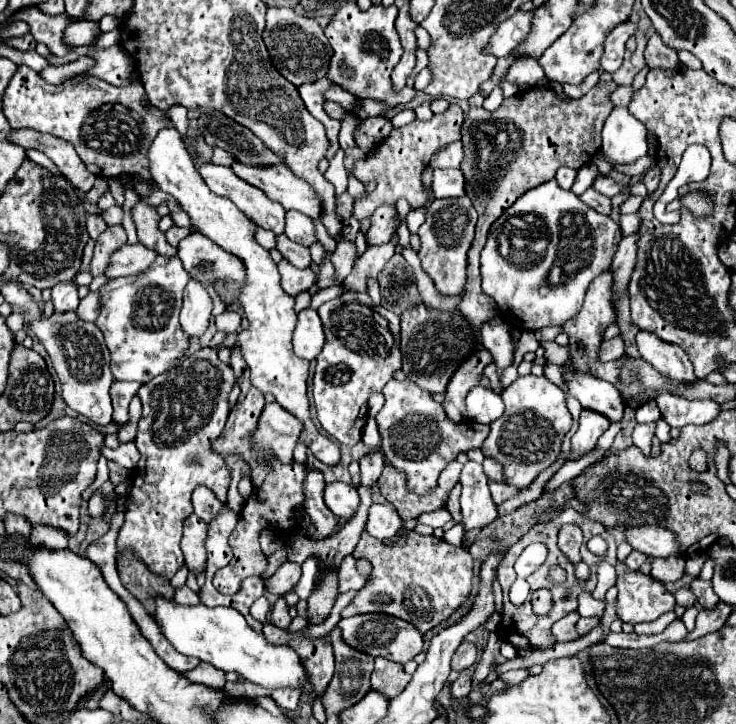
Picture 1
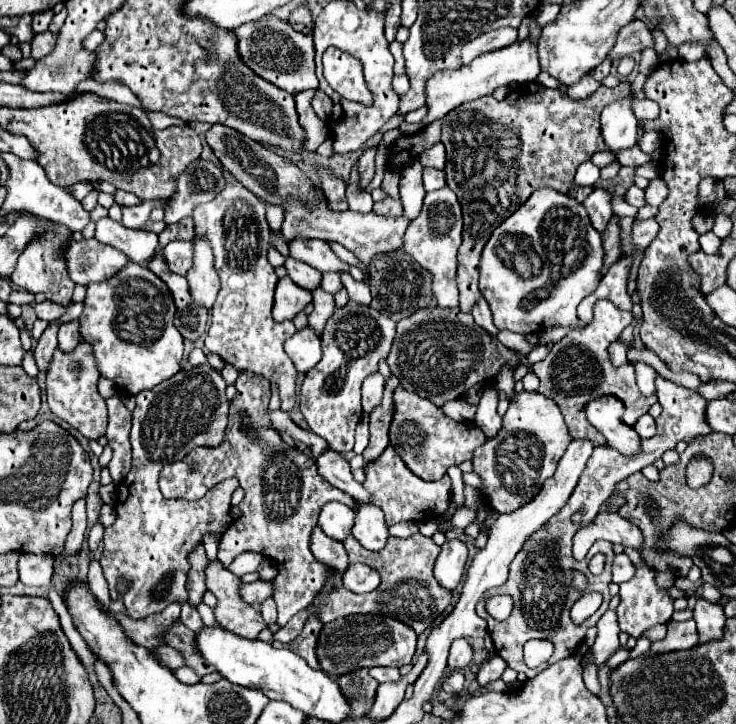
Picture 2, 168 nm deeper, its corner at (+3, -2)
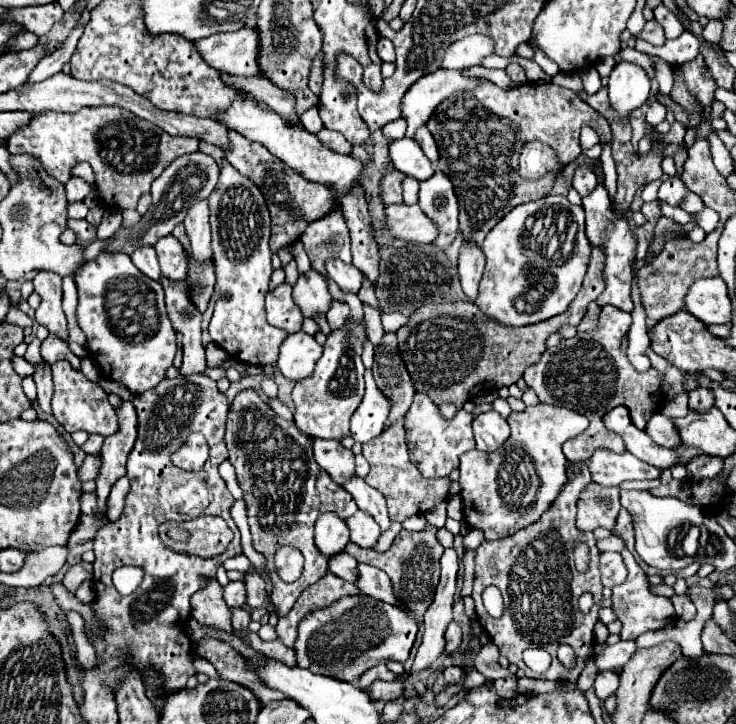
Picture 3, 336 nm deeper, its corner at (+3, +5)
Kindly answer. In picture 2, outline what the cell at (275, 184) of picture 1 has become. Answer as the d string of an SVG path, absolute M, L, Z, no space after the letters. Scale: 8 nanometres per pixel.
M316 188L316 208L304 208L304 204L296 204L296 200L288 200L284 204L286 210L286 220L282 224L282 232L286 240L292 240L294 236L306 236L306 238L320 238L320 240L336 240L342 246L346 246L350 252L358 256L358 260L364 264L364 268L370 268L372 256L378 252L397 251L402 248L402 236L408 228L408 220L402 218L384 218L384 216L374 216L370 214L358 214L352 210L346 212L332 212L328 208L328 200L324 200L324 194Z

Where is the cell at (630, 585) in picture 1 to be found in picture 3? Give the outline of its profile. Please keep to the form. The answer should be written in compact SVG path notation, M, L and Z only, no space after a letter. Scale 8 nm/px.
M624 549L620 553L624 557L626 569L628 569L628 577L622 585L612 587L612 611L616 613L616 617L622 621L622 631L620 637L622 639L636 639L638 635L646 633L646 631L658 631L664 629L666 625L670 625L676 619L674 613L674 605L668 597L658 597L650 593L650 585L646 581L646 573L640 569L640 565L634 561L632 553L628 549Z

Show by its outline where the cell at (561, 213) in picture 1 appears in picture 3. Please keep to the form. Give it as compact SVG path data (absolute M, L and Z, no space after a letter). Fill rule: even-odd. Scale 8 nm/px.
M554 195L514 207L486 235L482 243L482 251L486 255L486 269L478 289L478 299L476 299L478 309L488 317L500 321L502 325L510 325L510 327L522 327L522 325L546 321L554 315L564 313L582 287L582 279L586 275L590 251L592 251L584 233L584 209L568 203L566 197L554 197ZM560 213L572 217L572 221L578 225L578 231L574 237L572 255L568 255L568 259L558 265L554 259L546 259L538 251L522 247L520 233L526 233L526 221L530 217L536 215L558 217Z

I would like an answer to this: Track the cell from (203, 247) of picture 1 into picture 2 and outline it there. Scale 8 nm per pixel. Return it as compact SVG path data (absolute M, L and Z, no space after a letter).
M170 242L162 252L172 272L184 276L192 268L192 242Z

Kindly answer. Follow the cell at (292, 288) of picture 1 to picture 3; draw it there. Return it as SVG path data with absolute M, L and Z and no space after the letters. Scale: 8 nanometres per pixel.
M282 283L276 291L268 293L266 317L272 327L284 329L286 333L296 333L302 329L304 317L300 309L296 309L296 303L292 301L292 287L288 283Z

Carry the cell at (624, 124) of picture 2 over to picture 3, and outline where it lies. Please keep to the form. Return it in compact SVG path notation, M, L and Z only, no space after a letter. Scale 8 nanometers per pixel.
M622 61L612 69L608 89L610 105L626 119L630 111L642 107L648 101L650 79L640 65Z

